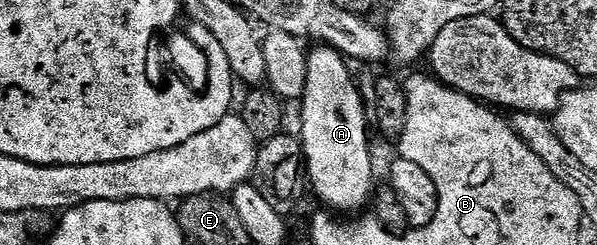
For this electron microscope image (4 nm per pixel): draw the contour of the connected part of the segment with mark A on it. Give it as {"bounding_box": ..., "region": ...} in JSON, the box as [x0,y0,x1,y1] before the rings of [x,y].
{"bounding_box":[301,45,376,212],"region":[[[319,45],[307,51],[307,80],[305,93],[301,100],[303,106],[303,157],[307,161],[307,178],[310,190],[320,199],[320,204],[326,205],[332,212],[359,211],[370,204],[373,192],[376,190],[375,163],[371,160],[371,139],[367,136],[369,127],[369,111],[363,108],[363,95],[351,76],[348,60],[339,52],[326,45]]]}

